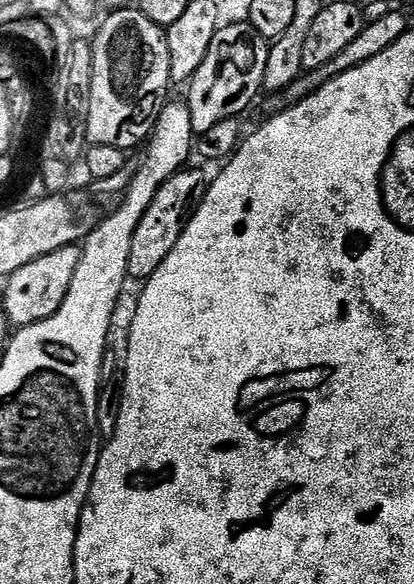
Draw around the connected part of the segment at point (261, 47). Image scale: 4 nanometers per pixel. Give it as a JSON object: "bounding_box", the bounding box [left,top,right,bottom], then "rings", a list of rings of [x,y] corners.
{"bounding_box":[186,22,269,136],"rings":[[[249,22],[217,31],[214,41],[210,41],[206,61],[198,65],[186,87],[190,121],[197,136],[206,133],[210,125],[218,125],[218,121],[243,116],[243,111],[255,101],[256,94],[261,93],[264,86],[268,51],[269,44]]]}

